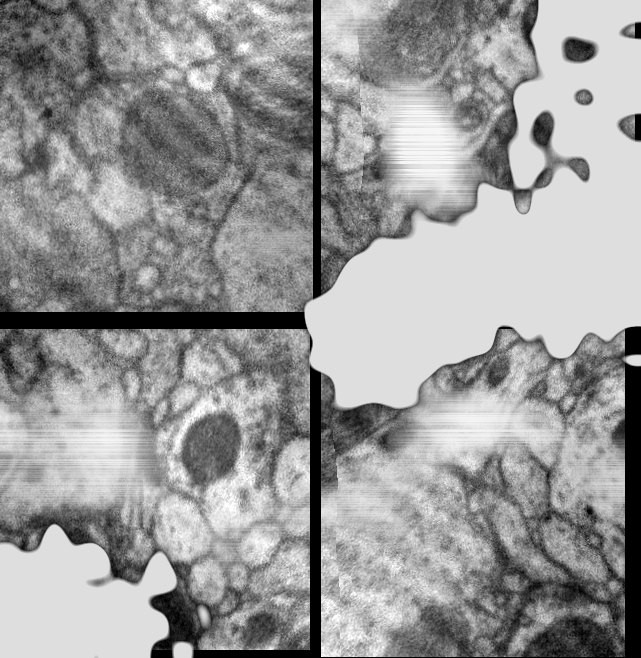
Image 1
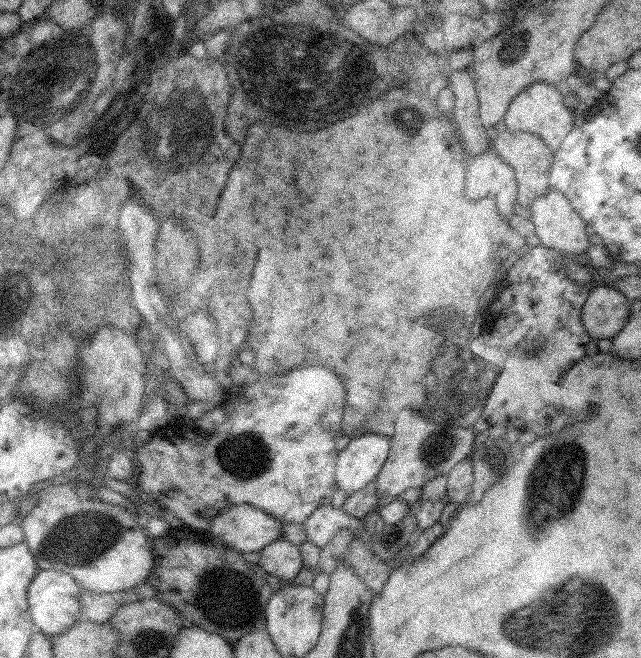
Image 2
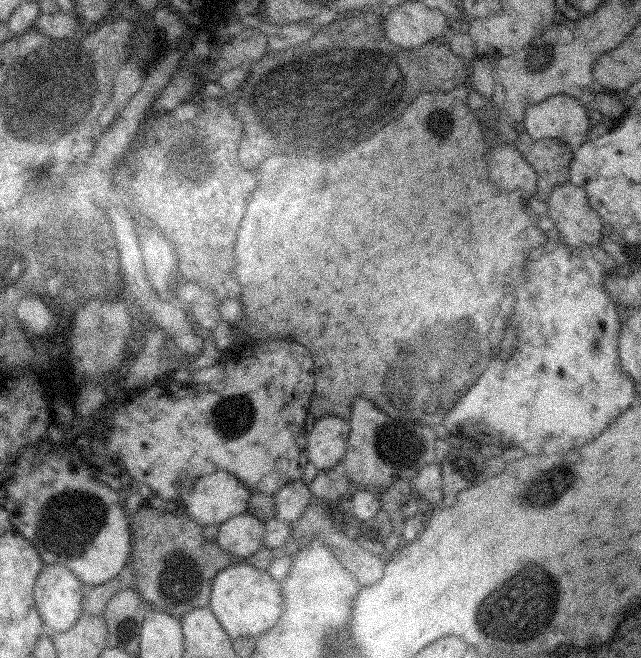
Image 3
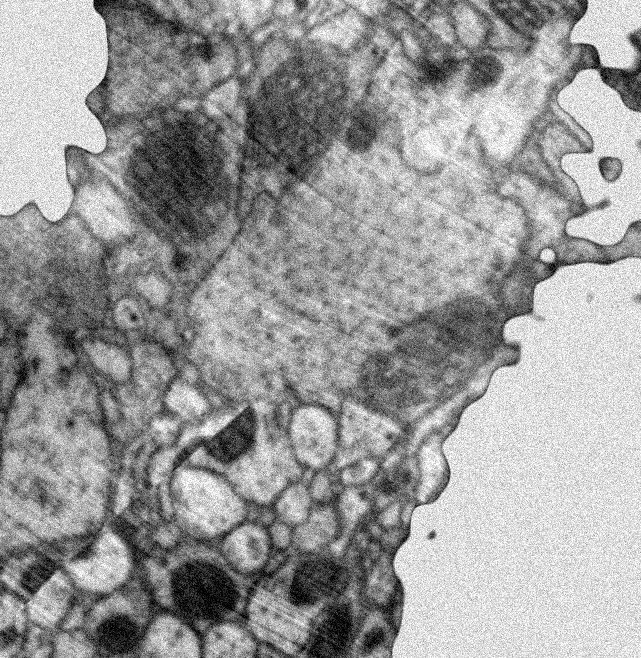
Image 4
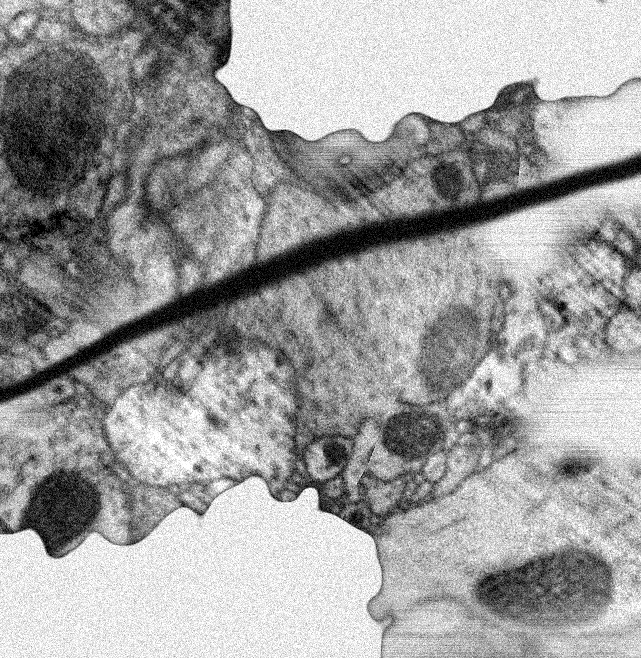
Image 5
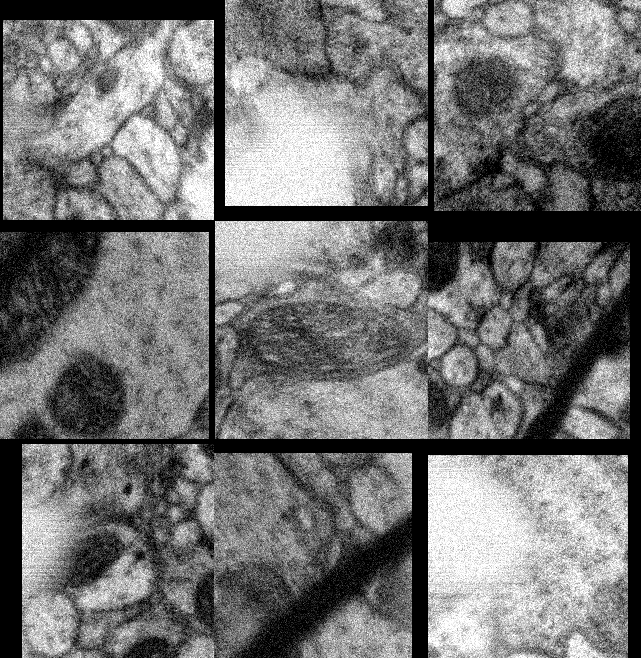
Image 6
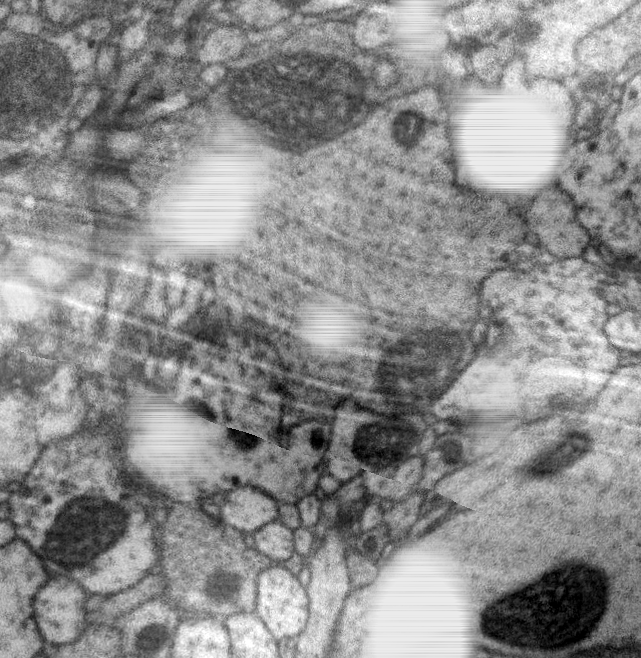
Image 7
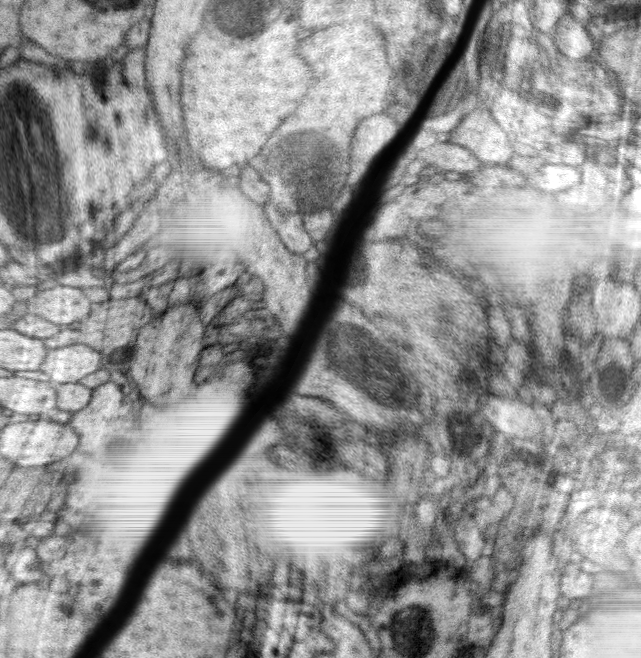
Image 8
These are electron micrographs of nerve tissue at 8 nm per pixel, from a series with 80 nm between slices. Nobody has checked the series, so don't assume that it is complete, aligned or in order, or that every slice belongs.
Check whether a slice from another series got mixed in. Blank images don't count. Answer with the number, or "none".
8

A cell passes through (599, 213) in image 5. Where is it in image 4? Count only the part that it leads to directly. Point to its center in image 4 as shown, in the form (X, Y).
(628, 247)

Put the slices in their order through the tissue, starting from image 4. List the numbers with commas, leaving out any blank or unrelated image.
4, 1, 6, 2, 3, 7, 5

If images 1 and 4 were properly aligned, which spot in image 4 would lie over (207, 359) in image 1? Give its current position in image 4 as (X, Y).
(188, 388)

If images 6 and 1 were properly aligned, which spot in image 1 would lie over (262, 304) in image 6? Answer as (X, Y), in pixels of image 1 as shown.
(236, 67)

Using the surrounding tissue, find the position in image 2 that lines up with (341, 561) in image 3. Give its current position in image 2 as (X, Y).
(359, 571)

